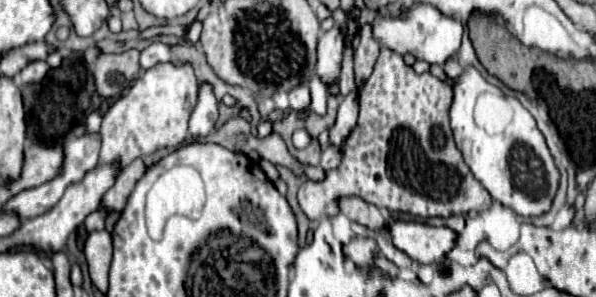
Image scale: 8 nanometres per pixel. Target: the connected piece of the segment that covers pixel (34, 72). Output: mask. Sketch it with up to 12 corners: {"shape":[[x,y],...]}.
{"shape":[[37,60],[21,70],[21,84],[37,84],[49,64]]}

